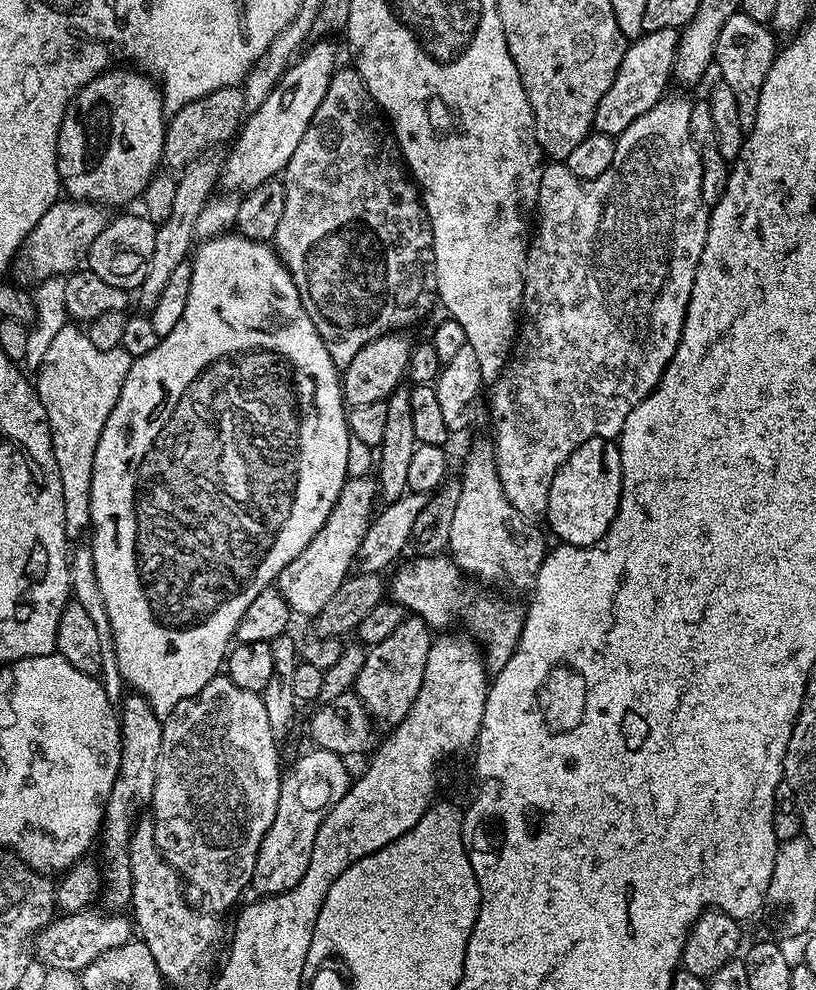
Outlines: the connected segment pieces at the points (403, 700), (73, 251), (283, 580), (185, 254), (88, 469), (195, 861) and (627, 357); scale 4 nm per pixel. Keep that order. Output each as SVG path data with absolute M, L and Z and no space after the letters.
M412 614L388 638L367 649L365 664L358 674L354 691L379 723L381 720L387 726L395 726L406 718L419 687L422 686L426 654L430 654L433 639L434 632L428 623L420 616Z
M71 198L57 199L56 203L49 204L48 209L41 212L38 218L38 226L30 230L30 234L24 237L23 244L20 245L18 253L19 263L24 263L24 272L36 282L48 282L51 276L56 276L59 272L71 274L87 261L90 246L94 246L94 238L102 234L102 230L107 226L110 219L109 213L98 204L90 204L86 200L73 200Z
M363 474L345 480L342 494L338 494L338 502L334 502L334 510L330 510L330 518L326 518L322 530L307 540L306 550L302 550L294 562L280 571L274 581L275 587L280 589L282 598L286 598L289 608L297 617L316 616L322 606L330 602L338 586L342 586L342 582L348 579L356 562L358 546L362 546L362 538L374 519L377 504L378 485L375 479Z
M207 159L195 160L194 163L189 164L179 173L174 190L174 206L170 206L170 214L166 218L166 222L162 222L156 229L154 254L150 254L150 266L146 270L146 278L142 278L138 289L140 304L144 307L141 309L151 310L156 305L158 298L162 298L163 287L174 274L174 266L185 263L193 251L195 222L198 219L198 214L202 213L204 204L213 195L222 171L222 164L219 159Z
M69 322L54 334L54 342L46 346L46 358L42 358L37 371L40 373L34 376L34 387L50 426L58 478L62 478L62 502L66 506L66 538L69 542L79 541L76 539L89 531L94 450L98 450L102 426L106 426L106 418L110 418L110 410L114 410L118 402L122 382L126 382L133 359L121 347L98 350L83 327Z
M227 674L215 676L202 690L178 702L164 720L158 778L150 801L154 838L194 900L196 895L195 903L209 913L226 911L251 885L258 846L262 846L262 838L274 822L274 810L278 810L282 763L276 744L278 738L272 733L263 695L234 686Z
M665 94L653 108L646 110L646 114L642 114L642 118L634 118L634 122L626 126L624 133L615 137L614 162L610 162L610 170L606 170L606 174L598 174L598 178L593 180L583 180L570 174L570 170L560 162L549 163L541 171L540 193L536 199L538 223L535 225L524 263L522 319L518 324L516 343L508 366L491 385L493 432L491 435L494 437L496 449L498 478L514 510L518 510L526 517L543 517L547 513L550 482L554 482L554 474L558 474L558 470L568 461L570 454L574 454L576 447L590 438L610 440L619 437L630 410L634 410L634 406L641 404L658 386L670 358L674 358L674 350L680 341L698 262L706 246L710 208L702 198L700 151L696 149L696 143L692 141L690 134L690 110L693 101L687 100L684 96L672 95Z

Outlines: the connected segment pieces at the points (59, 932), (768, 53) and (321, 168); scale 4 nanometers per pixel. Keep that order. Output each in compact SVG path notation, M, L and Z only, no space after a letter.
M85 910L82 912L73 912L71 914L60 914L48 921L34 937L34 956L44 963L48 968L61 968L62 970L70 970L77 974L83 972L86 966L90 966L90 962L94 962L94 958L98 958L102 954L106 954L106 950L114 950L118 946L127 944L134 936L134 924L127 915L124 914L108 914L112 916L99 916L93 910Z
M742 11L726 18L726 26L722 26L722 34L718 34L714 64L717 69L720 67L719 79L730 86L738 101L738 118L742 121L745 134L754 126L758 114L758 98L762 98L762 82L766 82L766 74L770 74L770 66L776 60L778 43L775 38L769 25L754 22L754 18Z
M348 66L348 68L341 67L335 74L332 75L330 86L326 90L326 98L322 98L322 106L318 106L318 110L314 114L314 118L310 122L310 126L306 130L306 134L302 134L302 142L298 142L298 150L294 150L294 158L290 158L288 165L284 167L282 173L284 181L284 189L286 190L286 206L282 210L282 222L278 222L278 230L276 231L276 239L274 247L276 255L279 256L280 261L286 266L286 270L290 274L290 278L294 282L294 286L298 286L298 294L302 298L302 306L306 306L306 314L310 314L310 318L314 322L314 326L318 330L318 334L324 339L324 348L330 350L330 358L336 363L337 368L343 370L348 363L354 358L354 354L358 354L358 350L362 350L364 346L370 342L374 342L378 338L395 333L397 330L408 330L415 320L420 320L432 308L432 303L437 303L438 297L434 291L436 287L436 269L432 258L432 227L428 221L428 211L424 208L424 201L420 194L420 189L414 183L405 163L404 157L400 155L400 148L396 144L396 138L392 134L389 121L382 115L380 107L376 105L376 99L370 94L370 90L364 84L364 79L356 73L355 67Z

